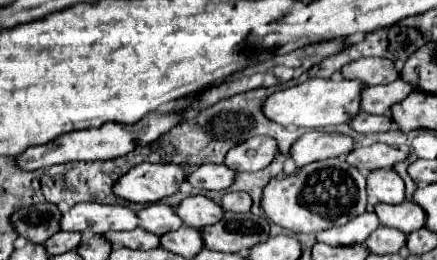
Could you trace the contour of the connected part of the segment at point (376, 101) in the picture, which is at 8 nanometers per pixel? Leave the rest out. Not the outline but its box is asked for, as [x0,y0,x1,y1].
[362,79,414,115]

